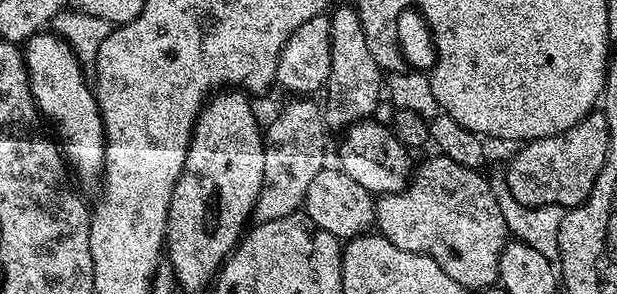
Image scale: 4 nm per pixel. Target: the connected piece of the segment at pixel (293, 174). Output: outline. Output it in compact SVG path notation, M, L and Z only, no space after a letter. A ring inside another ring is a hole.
M294 100L291 106L284 107L275 116L274 123L270 127L265 127L264 184L260 188L258 199L254 201L252 218L255 223L280 220L295 213L305 203L308 188L313 182L318 181L318 174L327 165L326 134L328 135L328 127L324 121L323 107L319 103L318 106L314 100Z

